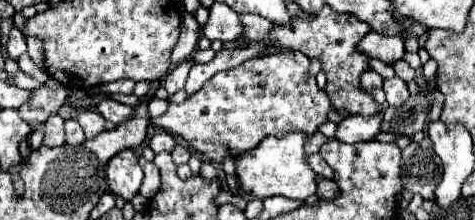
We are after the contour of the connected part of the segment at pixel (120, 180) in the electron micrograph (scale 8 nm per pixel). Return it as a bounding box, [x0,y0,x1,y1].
[106,149,144,201]

